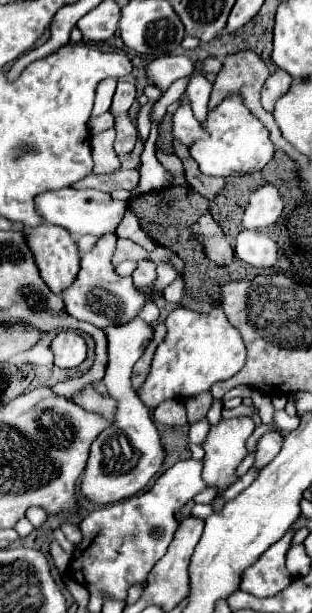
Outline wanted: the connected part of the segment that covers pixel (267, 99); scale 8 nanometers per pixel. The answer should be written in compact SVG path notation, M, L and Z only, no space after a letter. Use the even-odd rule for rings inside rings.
M277 69L277 71L265 81L265 85L263 85L263 89L261 89L261 103L263 103L263 107L265 107L267 111L273 111L275 101L289 91L291 81L293 81L291 75L289 75L287 71L283 71L283 69Z

